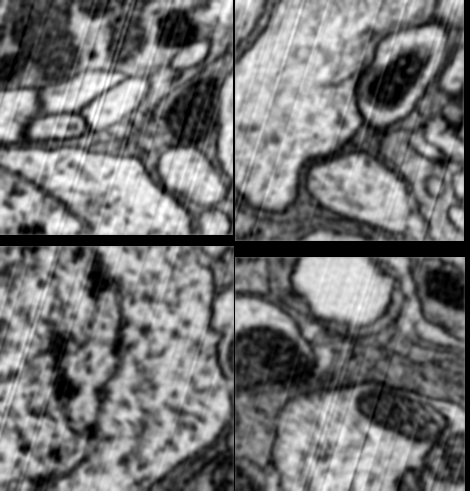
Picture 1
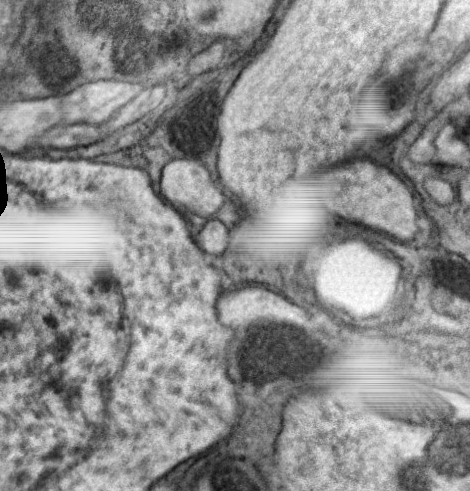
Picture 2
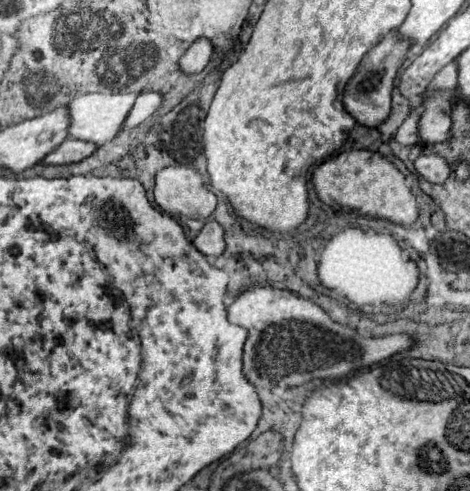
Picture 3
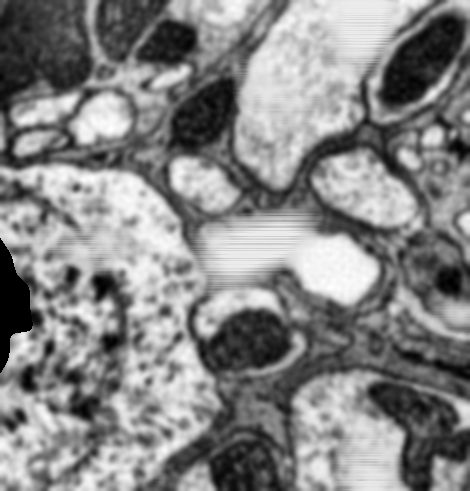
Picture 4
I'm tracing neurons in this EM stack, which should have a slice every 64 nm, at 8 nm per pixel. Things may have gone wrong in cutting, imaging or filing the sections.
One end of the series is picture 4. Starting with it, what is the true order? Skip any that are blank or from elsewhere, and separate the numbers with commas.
4, 1, 2, 3

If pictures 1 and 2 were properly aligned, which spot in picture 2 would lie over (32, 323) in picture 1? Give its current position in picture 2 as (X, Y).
(33, 323)

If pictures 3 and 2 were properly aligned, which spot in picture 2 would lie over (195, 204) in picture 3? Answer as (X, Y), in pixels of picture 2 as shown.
(200, 200)

